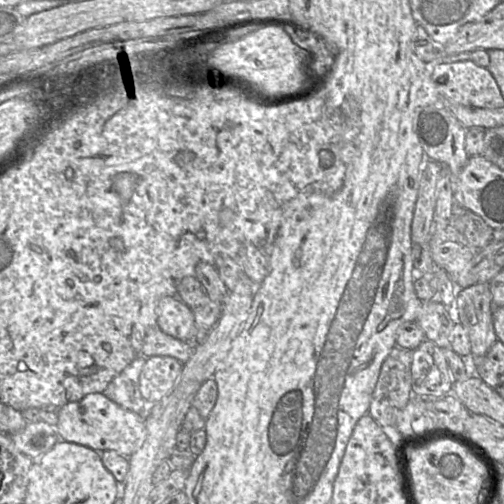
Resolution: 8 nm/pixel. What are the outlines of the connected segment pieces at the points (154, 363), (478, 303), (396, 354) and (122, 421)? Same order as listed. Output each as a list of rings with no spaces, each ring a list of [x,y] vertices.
[[[171,356],[146,358],[139,377],[139,389],[144,400],[153,404],[165,397],[176,384],[183,363]]]
[[[476,283],[458,289],[452,308],[457,321],[468,332],[472,354],[484,356],[498,340],[492,320],[489,284]]]
[[[394,346],[384,360],[372,394],[368,414],[381,426],[395,426],[400,412],[413,396],[413,350]]]
[[[91,393],[62,406],[57,429],[62,441],[87,446],[98,452],[115,451],[126,457],[136,452],[146,437],[144,415],[121,407],[104,393]]]

